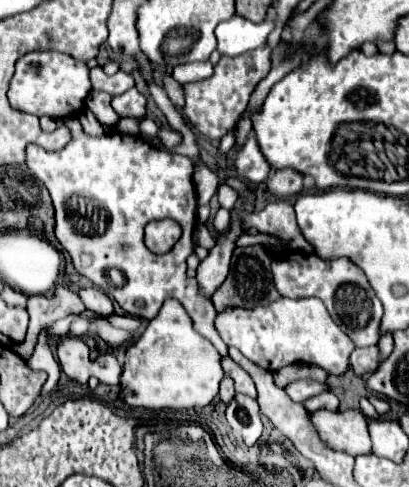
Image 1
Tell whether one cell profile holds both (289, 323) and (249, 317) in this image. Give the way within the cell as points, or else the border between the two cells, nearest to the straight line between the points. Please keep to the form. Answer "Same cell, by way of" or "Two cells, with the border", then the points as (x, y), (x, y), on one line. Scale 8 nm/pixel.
Same cell, by way of (267, 335)

